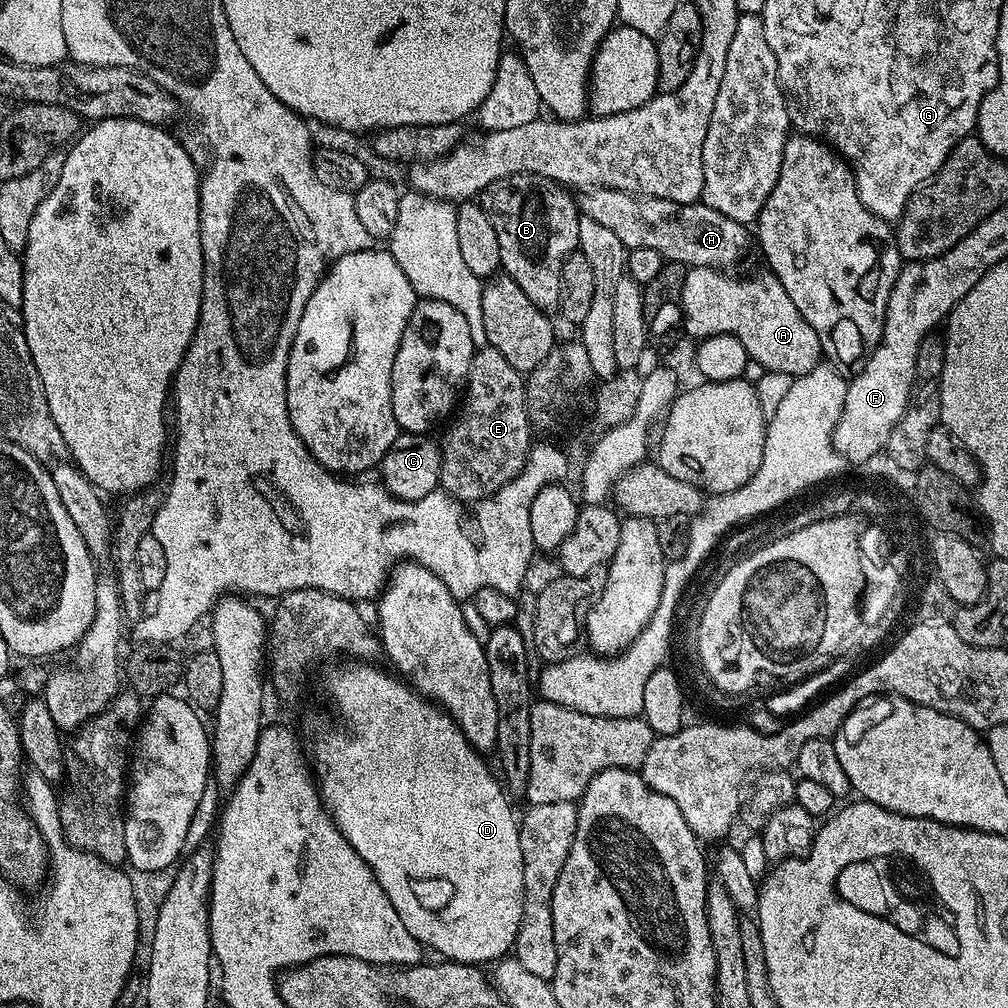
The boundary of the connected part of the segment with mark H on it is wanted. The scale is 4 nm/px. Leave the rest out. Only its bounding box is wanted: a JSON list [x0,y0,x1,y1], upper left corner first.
[578,188,750,270]

